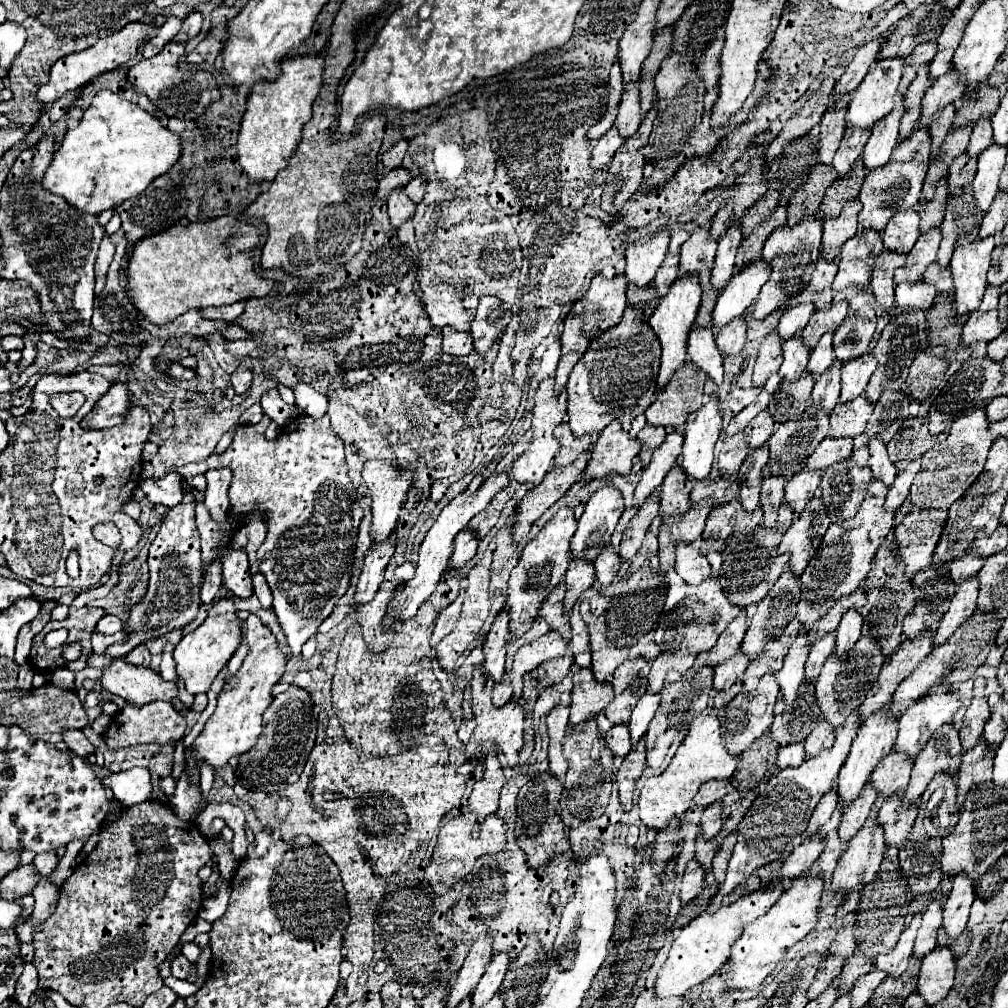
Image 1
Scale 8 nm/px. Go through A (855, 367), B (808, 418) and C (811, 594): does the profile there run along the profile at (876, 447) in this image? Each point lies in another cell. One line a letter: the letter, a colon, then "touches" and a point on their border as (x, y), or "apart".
A: apart
B: apart
C: touches (881, 481)

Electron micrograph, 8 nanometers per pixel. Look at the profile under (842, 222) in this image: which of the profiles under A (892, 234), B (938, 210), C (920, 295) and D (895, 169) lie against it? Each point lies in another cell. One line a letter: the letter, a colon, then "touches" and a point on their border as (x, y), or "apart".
A: apart
B: apart
C: apart
D: touches (858, 212)

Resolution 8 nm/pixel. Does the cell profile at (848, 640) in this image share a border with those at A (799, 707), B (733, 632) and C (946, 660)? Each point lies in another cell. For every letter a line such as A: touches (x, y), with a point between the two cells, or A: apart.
A: apart
B: apart
C: apart

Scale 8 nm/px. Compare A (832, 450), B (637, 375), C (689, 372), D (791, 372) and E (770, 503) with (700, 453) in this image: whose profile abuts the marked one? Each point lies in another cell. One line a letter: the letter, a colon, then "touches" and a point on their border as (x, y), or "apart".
A: apart
B: apart
C: touches (694, 411)
D: apart
E: apart

